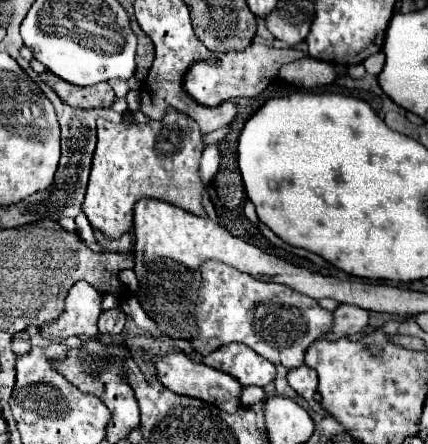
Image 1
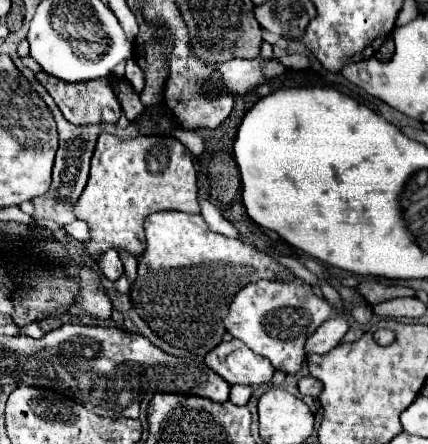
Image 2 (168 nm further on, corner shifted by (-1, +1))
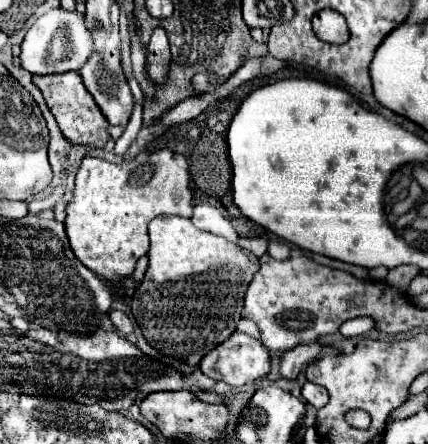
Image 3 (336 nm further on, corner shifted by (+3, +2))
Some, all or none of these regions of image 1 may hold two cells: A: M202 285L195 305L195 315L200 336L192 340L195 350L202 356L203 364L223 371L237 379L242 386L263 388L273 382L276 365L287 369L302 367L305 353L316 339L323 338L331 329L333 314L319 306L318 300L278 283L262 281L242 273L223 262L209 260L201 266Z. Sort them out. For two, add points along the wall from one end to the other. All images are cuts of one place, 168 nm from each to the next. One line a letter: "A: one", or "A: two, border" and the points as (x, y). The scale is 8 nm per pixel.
A: two, border (202, 356), (222, 344), (241, 342), (253, 348), (275, 365)

